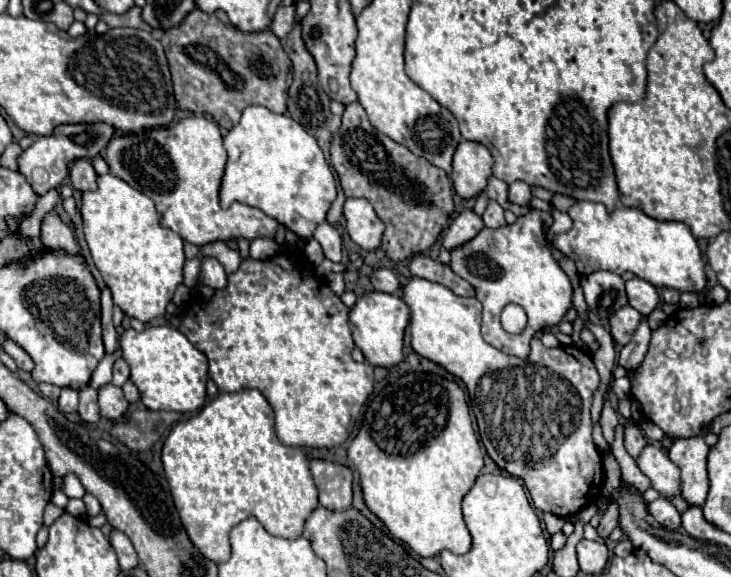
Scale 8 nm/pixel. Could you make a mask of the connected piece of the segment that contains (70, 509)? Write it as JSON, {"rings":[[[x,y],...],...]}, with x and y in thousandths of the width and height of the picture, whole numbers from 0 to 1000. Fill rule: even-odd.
{"rings":[[[98,863],[98,867],[93,867],[93,873],[90,873],[90,887],[93,891],[98,891],[98,894],[104,894],[104,898],[109,898],[109,901],[118,901],[118,877],[115,877],[115,870],[112,867],[107,867],[107,863]]]}

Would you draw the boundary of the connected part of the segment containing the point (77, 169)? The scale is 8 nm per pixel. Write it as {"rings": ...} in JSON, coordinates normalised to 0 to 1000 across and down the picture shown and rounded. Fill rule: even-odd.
{"rings":[[[104,277],[96,288],[96,315],[104,329],[131,329],[131,298],[126,291],[123,277]]]}

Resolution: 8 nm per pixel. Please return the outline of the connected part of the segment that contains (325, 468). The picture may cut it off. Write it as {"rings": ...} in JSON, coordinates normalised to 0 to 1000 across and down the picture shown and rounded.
{"rings":[[[427,797],[424,818],[435,846],[435,870],[449,884],[476,884],[482,877],[482,815],[476,808]]]}

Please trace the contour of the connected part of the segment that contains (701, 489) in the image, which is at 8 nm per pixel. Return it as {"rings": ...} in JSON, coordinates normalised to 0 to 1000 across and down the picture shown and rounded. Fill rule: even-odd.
{"rings":[[[930,759],[922,763],[917,773],[917,797],[930,811],[933,818],[933,842],[930,860],[949,877],[960,877],[971,846],[969,818],[966,818],[966,794],[969,794],[969,769],[963,759]]]}

